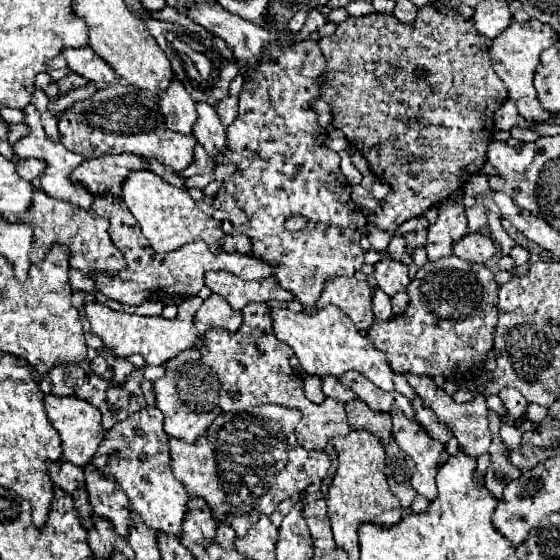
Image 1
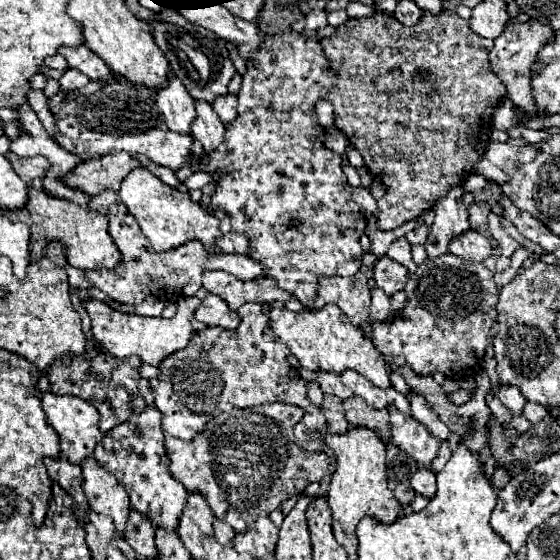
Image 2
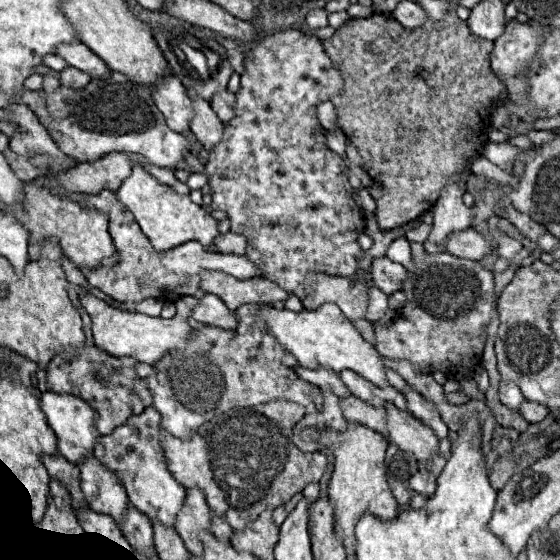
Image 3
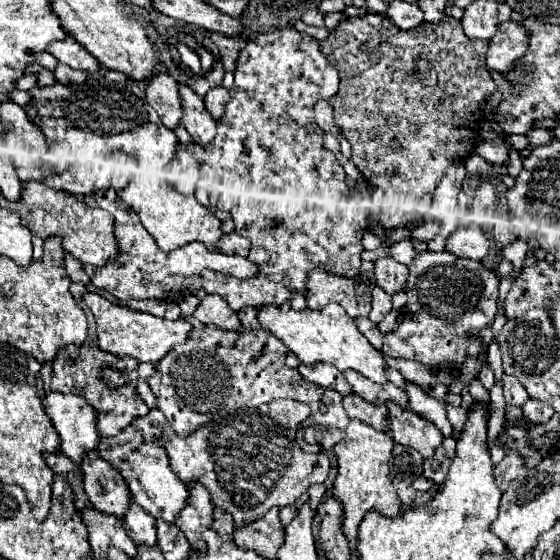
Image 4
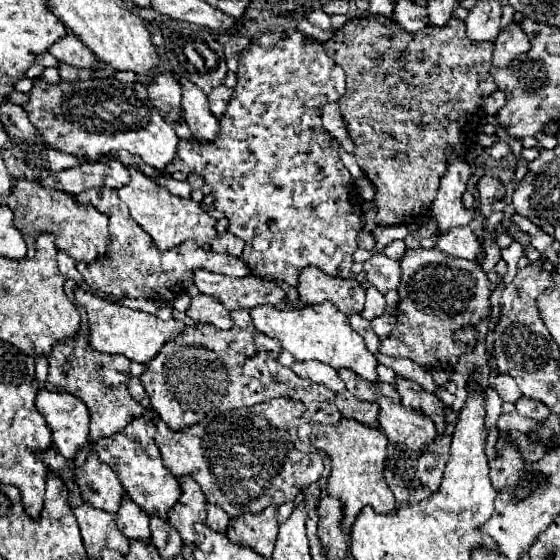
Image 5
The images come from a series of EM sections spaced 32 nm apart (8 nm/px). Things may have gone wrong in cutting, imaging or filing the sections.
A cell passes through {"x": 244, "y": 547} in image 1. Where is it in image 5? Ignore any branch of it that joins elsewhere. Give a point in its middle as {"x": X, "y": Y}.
{"x": 260, "y": 531}

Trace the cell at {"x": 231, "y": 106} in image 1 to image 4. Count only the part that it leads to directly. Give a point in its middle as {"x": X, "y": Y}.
{"x": 215, "y": 100}

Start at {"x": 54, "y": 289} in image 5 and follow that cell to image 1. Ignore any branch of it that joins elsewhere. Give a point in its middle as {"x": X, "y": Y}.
{"x": 34, "y": 320}

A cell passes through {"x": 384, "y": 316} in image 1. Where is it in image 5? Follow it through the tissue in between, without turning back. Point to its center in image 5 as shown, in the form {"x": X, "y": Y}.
{"x": 375, "y": 306}

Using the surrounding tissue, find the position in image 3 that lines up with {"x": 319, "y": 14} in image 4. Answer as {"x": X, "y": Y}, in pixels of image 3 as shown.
{"x": 324, "y": 15}

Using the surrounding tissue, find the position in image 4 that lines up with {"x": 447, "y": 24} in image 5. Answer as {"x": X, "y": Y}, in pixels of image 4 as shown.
{"x": 442, "y": 23}

